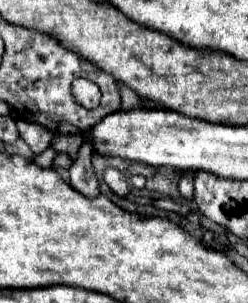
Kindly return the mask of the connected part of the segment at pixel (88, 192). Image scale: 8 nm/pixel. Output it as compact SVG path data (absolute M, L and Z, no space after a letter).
M84 142L78 150L74 164L70 166L70 184L82 196L96 198L100 194L100 182L92 170L90 160L92 160L92 146L88 142Z

